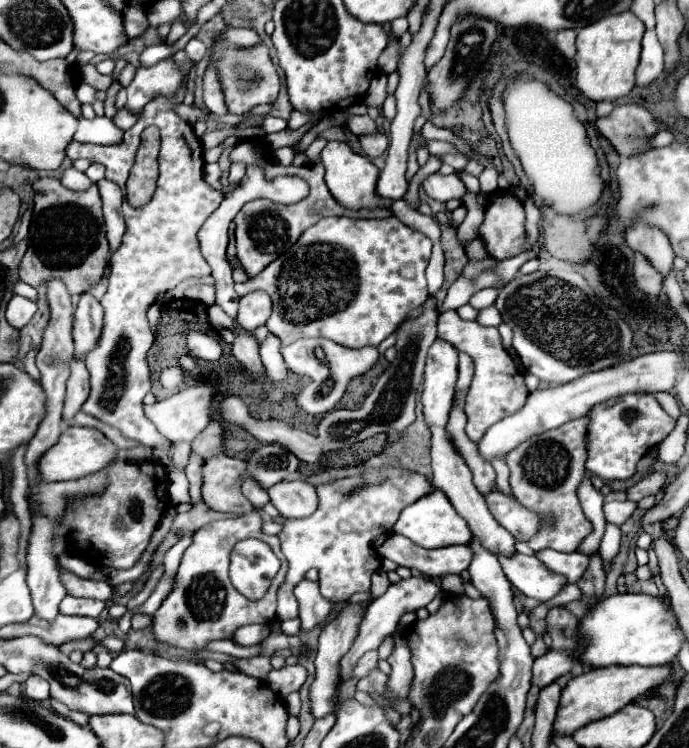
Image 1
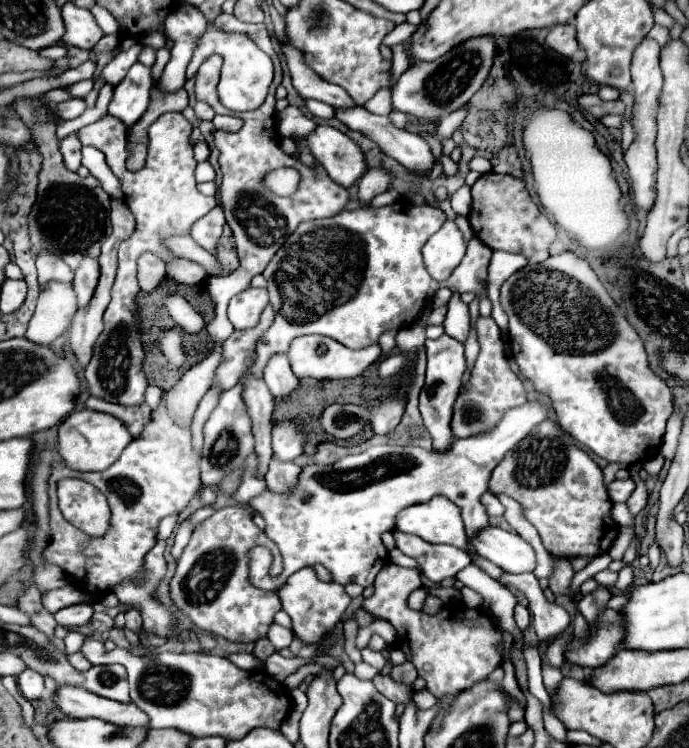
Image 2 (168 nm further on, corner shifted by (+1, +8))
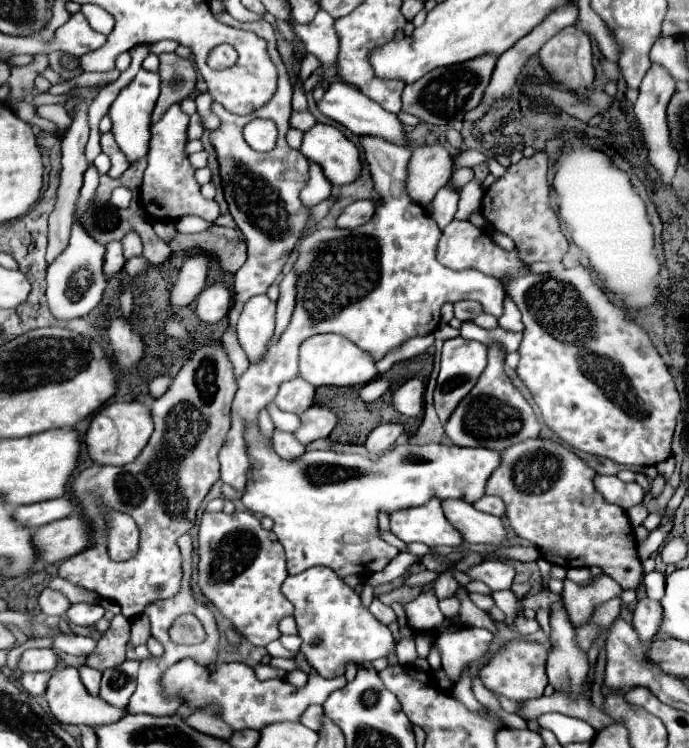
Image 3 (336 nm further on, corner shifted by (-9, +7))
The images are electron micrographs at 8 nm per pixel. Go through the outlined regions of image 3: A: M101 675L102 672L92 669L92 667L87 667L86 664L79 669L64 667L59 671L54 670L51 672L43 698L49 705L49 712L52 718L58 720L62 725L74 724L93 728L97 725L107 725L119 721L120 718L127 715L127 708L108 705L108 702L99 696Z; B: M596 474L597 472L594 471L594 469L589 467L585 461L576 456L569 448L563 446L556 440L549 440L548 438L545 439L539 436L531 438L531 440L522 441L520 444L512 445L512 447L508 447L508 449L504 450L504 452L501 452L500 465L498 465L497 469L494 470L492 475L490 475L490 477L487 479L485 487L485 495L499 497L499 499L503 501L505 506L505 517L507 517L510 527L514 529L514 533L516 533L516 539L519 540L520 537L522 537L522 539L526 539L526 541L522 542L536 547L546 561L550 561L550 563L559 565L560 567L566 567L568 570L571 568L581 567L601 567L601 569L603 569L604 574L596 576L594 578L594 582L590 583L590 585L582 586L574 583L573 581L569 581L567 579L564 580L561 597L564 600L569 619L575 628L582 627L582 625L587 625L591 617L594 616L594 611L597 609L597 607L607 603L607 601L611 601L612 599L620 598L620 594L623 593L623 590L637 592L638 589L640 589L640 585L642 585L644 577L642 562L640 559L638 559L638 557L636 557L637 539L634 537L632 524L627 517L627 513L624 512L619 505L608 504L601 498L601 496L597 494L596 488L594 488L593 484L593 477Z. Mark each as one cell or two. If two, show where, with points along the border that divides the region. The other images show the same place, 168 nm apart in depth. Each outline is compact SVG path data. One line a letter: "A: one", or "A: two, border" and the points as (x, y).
A: two, border (79, 669), (79, 677), (83, 686), (88, 692), (98, 696)
B: two, border (604, 574), (607, 574), (622, 590)

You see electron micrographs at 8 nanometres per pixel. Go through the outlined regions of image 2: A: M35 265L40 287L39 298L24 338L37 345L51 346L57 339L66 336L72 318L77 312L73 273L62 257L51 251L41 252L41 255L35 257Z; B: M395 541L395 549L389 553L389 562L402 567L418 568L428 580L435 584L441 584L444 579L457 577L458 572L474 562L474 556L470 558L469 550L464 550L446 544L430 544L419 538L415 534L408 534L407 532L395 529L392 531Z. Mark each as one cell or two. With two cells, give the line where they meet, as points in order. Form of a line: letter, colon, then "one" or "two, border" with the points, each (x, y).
A: two, border (72, 283), (52, 280), (40, 288)
B: two, border (395, 549), (398, 548), (408, 555), (414, 561), (416, 567)

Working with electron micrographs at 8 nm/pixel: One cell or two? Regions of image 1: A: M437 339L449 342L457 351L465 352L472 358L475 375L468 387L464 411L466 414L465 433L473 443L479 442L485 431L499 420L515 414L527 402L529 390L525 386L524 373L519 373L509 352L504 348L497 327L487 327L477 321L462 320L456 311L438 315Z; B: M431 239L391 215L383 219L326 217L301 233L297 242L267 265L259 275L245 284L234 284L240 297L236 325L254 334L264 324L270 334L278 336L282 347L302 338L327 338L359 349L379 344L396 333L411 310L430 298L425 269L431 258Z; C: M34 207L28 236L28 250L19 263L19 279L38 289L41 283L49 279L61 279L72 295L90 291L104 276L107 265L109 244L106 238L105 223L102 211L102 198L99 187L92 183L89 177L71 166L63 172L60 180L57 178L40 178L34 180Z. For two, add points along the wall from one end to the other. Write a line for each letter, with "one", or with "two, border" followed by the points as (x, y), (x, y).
A: one
B: two, border (240, 297), (255, 289), (262, 289), (266, 293), (271, 301), (271, 312), (266, 324)
C: two, border (60, 180), (64, 186), (72, 190), (85, 190), (92, 183)

